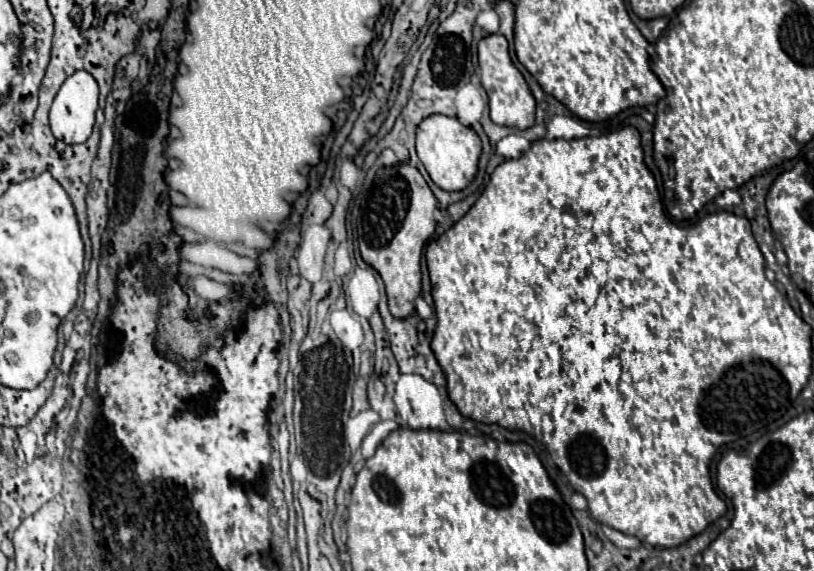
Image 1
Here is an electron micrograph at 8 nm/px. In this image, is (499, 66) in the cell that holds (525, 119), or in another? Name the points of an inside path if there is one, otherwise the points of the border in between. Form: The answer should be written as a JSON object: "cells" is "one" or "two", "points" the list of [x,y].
{"cells":"one","points":[[522,91]]}

